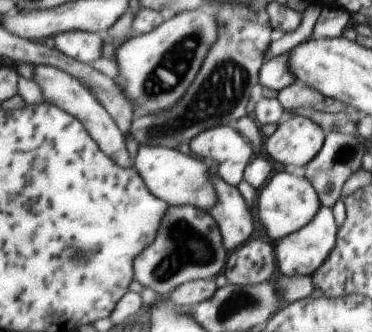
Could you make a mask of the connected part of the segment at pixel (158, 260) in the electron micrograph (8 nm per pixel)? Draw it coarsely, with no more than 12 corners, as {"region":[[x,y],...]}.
{"region":[[174,206],[137,257],[136,278],[167,297],[216,278],[228,254],[209,212]]}

